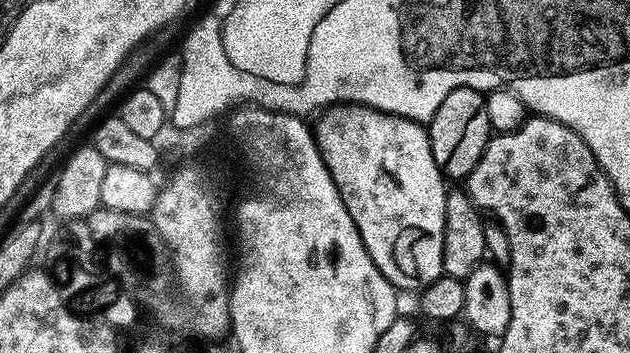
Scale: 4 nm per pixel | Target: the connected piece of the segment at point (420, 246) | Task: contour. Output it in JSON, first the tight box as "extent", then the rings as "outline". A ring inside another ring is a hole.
{"extent":[314,103,446,292],"outline":[[[345,103],[343,105],[333,105],[319,112],[317,123],[314,123],[314,134],[316,144],[320,150],[320,156],[324,158],[326,169],[378,269],[392,283],[392,286],[401,292],[419,292],[421,289],[429,287],[430,284],[444,274],[444,197],[446,194],[445,176],[441,175],[438,165],[434,161],[434,153],[430,149],[428,132],[421,124],[413,119],[403,119],[401,115],[387,115],[384,111],[377,111],[374,107],[362,107],[359,103]]]}

